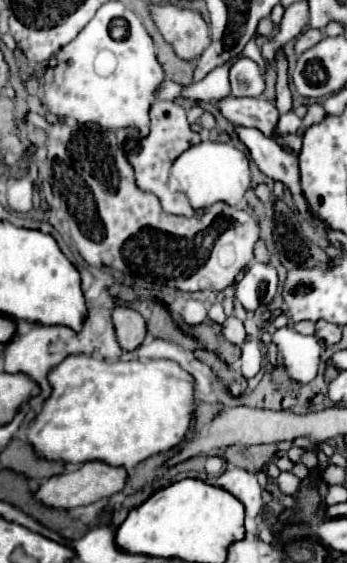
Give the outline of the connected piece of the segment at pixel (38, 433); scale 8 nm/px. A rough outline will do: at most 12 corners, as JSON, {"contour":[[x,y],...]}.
{"contour":[[70,355],[28,423],[38,457],[132,469],[176,447],[174,361]]}

